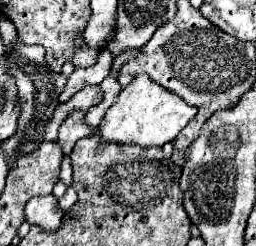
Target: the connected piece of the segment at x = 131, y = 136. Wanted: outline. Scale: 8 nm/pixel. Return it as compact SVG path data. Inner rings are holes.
M138 75L122 87L116 97L116 103L106 111L100 121L98 135L102 143L122 143L122 145L140 145L140 147L162 147L172 141L196 115L196 107L190 107L184 99L150 81L148 75Z

